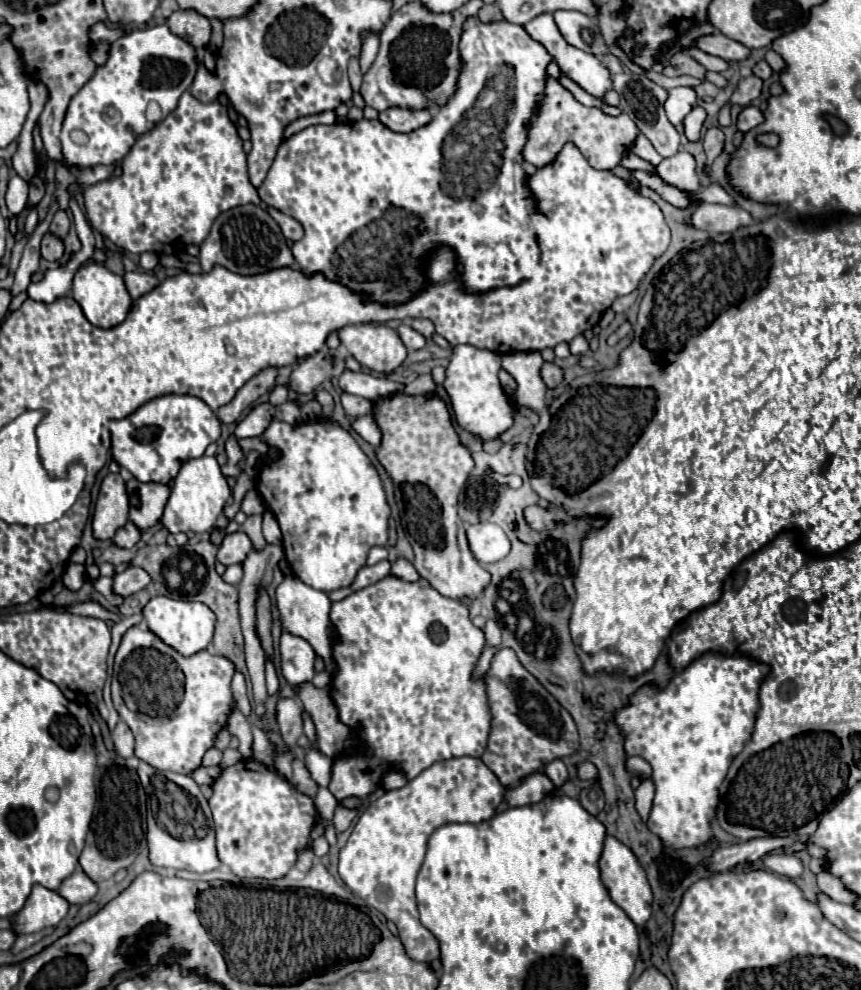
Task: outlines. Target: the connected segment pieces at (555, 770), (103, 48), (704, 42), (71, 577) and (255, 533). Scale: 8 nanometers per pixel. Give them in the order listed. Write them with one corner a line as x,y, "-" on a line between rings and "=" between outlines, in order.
551,761
545,767
545,775
555,783
555,787
559,789
565,781
567,781
567,767
563,765
563,761
=
95,43
93,49
91,49
91,59
101,67
105,61
107,61
107,55
109,55
109,45
107,43
=
715,33
715,35
709,35
709,37
701,37
697,41
697,47
709,55
715,55
715,57
721,57
725,61
743,61
749,57
749,49
729,37
725,37
723,33
=
69,563
67,565
67,571
63,575
63,583
67,589
71,591
77,591
85,581
85,567
83,565
77,565
77,563
=
249,515
247,521
241,525
241,529
253,541
253,547
255,549
263,549
265,547
265,539
263,539
263,533
261,533
261,525
263,525
263,515

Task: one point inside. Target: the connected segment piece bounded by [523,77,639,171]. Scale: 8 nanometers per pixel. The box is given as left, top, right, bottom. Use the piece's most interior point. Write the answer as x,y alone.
602,138

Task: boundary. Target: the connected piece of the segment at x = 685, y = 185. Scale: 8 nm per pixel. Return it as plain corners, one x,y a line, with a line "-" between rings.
679,151
677,155
663,159
657,165
655,171
665,183
675,185
675,187
679,187
683,191
697,191
699,189
695,159
687,151

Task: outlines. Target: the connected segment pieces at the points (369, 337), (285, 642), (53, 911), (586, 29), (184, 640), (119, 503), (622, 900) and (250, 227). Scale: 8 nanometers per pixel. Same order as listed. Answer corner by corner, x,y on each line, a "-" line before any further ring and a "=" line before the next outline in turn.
345,325
339,331
341,343
367,369
377,373
395,371
407,357
397,331
387,325
=
289,633
281,635
279,651
281,651
281,673
297,697
299,687
311,681
315,675
315,669
313,669
315,651
305,639
293,637
=
33,885
31,897
13,919
13,929
17,933
37,933
45,927
59,925
69,907
71,905
67,899
63,899
57,891
45,889
43,885
=
555,11
553,15
555,15
555,23
567,43
571,43
573,47
587,51
599,59
603,59
609,53
609,45
605,43
595,19
579,13
579,11
=
153,597
145,609
143,615
149,623
149,629
161,637
167,645
171,645
173,649
177,649
181,655
189,657
195,655
199,651
203,651
211,637
213,637
213,625
215,625
215,615
213,611
203,605
203,603
189,603
189,601
175,601
169,597
=
109,473
103,483
93,511
93,535
111,539
129,519
129,499
125,479
119,473
=
607,837
599,867
601,867
601,879
603,879
611,899
629,915
629,919
635,925
645,925
651,917
653,893
651,893
651,887
647,881
647,873
641,867
639,859
635,859
635,853
629,847
625,847
623,843
619,843
615,837
=
251,203
229,209
215,219
209,237
201,245
199,263
205,273
209,273
213,265
221,265
239,275
259,275
271,269
297,267
291,249
287,247
287,241
281,235
281,229
275,225
275,221
269,217
267,211

